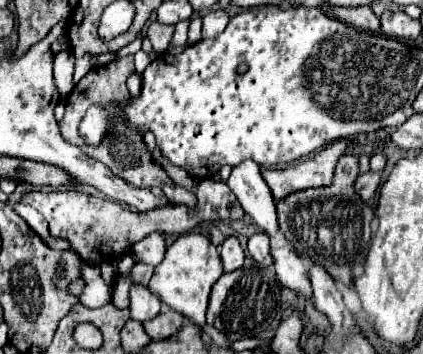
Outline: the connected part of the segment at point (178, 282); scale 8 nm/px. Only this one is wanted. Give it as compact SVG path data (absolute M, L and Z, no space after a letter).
M189 232L189 234L179 236L167 248L165 260L153 272L153 278L149 282L149 290L155 296L159 296L167 306L181 312L185 318L193 320L199 326L205 326L209 292L221 274L223 274L223 266L221 266L217 248L209 242L207 236L197 234L197 232Z

